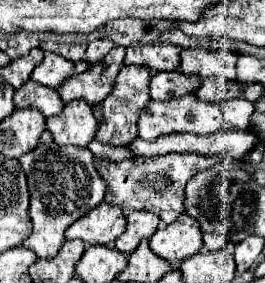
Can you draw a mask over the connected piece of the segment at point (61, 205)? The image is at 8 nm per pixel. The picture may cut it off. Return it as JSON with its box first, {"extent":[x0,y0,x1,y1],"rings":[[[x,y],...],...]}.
{"extent":[20,143,106,259],"rings":[[[40,143],[36,149],[20,157],[20,165],[28,177],[30,189],[30,219],[32,233],[22,243],[26,249],[34,251],[40,259],[52,259],[64,243],[64,231],[84,217],[90,209],[104,201],[106,181],[94,169],[92,153],[86,147],[58,147],[56,143]]]}

